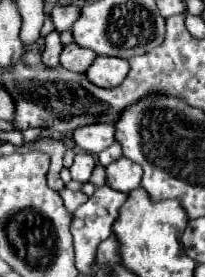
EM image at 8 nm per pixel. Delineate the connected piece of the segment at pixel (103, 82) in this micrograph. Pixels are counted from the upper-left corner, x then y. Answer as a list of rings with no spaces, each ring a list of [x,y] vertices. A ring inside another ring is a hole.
[[[97,56],[93,66],[85,72],[87,78],[101,88],[113,88],[119,86],[129,72],[129,64],[123,58],[111,58],[111,56]]]

